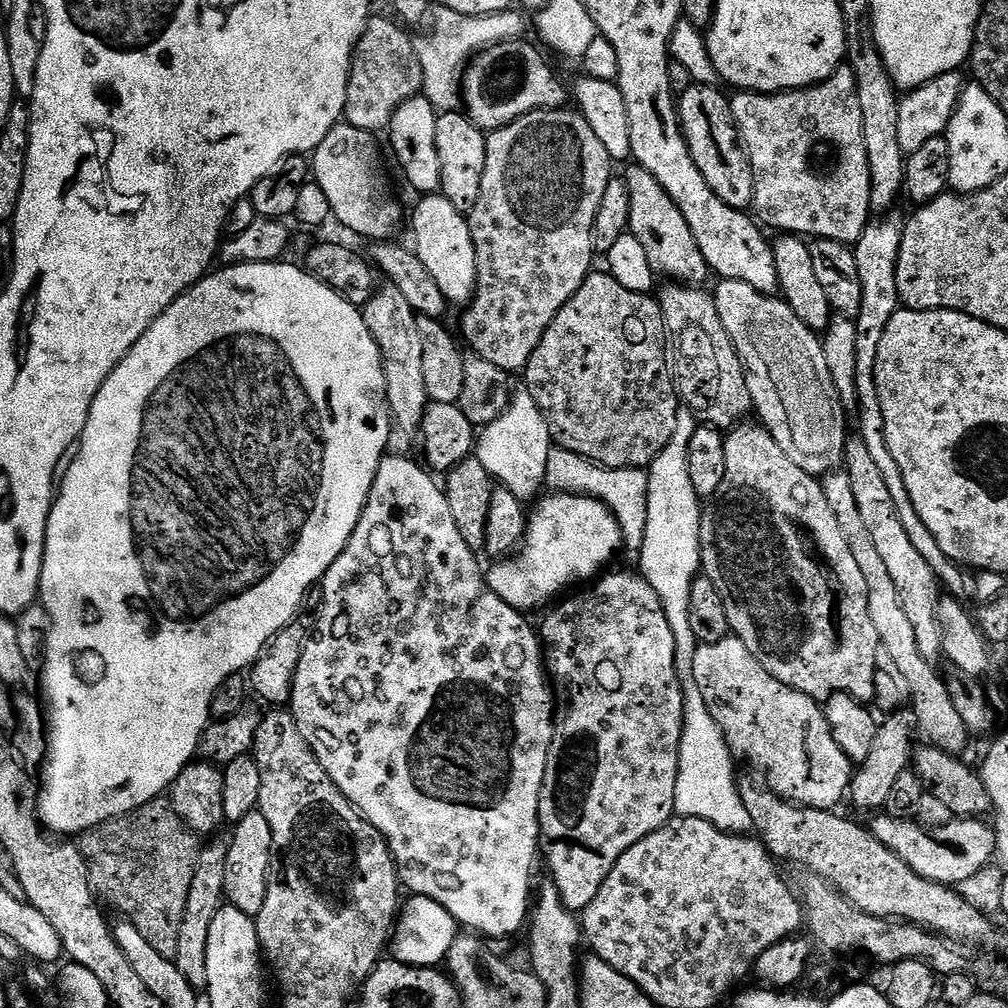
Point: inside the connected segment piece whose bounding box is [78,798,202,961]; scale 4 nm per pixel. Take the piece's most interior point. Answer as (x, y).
(141, 864)

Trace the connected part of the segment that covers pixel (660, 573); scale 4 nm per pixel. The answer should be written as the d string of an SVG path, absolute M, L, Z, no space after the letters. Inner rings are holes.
M683 406L676 412L674 422L674 435L670 442L654 458L654 462L648 465L648 509L646 510L646 538L642 538L642 546L638 553L640 559L639 575L658 594L662 602L662 610L666 610L666 622L670 622L670 630L674 630L674 646L676 647L676 669L680 675L680 683L684 686L684 733L680 743L680 765L678 766L678 786L674 794L674 806L676 816L689 816L700 818L710 822L718 830L733 834L748 834L752 832L750 813L740 797L740 784L736 780L736 772L732 769L734 753L729 748L724 731L714 722L710 710L706 706L706 698L702 698L702 690L698 690L698 682L694 682L692 671L694 670L694 654L698 647L698 641L694 629L690 627L690 590L701 571L699 526L702 511L702 498L694 490L694 482L690 482L690 438L694 438L698 427L696 413L691 408Z

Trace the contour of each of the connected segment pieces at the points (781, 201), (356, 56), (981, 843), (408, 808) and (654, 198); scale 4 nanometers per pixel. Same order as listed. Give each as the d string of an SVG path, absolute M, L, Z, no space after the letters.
M842 66L830 78L809 88L791 88L788 92L745 92L740 90L731 97L730 103L732 105L732 120L736 123L737 137L748 156L748 165L752 167L752 182L754 184L752 203L755 219L765 229L777 228L775 231L780 234L833 240L849 246L856 245L870 221L870 213L873 211L872 183L870 182L870 162L866 158L866 138L862 138L862 110L858 106L858 88L854 82L854 74L848 67Z
M373 15L368 21L368 27L356 43L352 51L352 73L348 79L346 90L346 104L344 106L343 119L358 130L366 130L373 134L380 134L385 131L398 106L406 102L412 96L421 95L424 83L422 82L422 70L415 54L413 37L407 36L405 29L395 19L387 20L384 16Z
M887 814L877 815L873 820L876 821L870 824L870 831L874 839L902 858L914 874L930 882L959 886L965 878L989 867L997 855L996 829L991 823L983 824L980 818L953 818L946 826L933 829L923 828L915 819L898 820Z
M385 455L378 466L378 474L374 474L374 486L370 486L370 494L366 498L366 506L358 518L358 526L354 526L354 534L350 538L350 542L346 542L342 554L338 554L334 566L330 566L330 570L326 570L322 581L324 597L320 600L320 617L316 620L316 632L314 628L309 640L304 643L302 662L298 662L298 670L294 674L290 711L294 722L298 722L298 730L302 734L302 738L306 738L306 742L314 750L317 758L320 759L320 764L326 770L326 774L330 774L334 786L338 786L340 793L353 804L364 819L368 820L380 831L380 835L388 843L388 849L392 852L393 860L396 861L396 875L400 877L401 885L407 891L409 888L410 891L408 892L412 896L425 896L433 899L434 902L440 903L456 919L458 925L479 934L481 937L512 938L515 937L515 932L523 924L525 927L526 921L530 916L530 893L534 888L534 880L532 884L532 867L535 866L536 860L538 864L538 849L540 846L540 791L546 774L546 762L548 761L550 742L552 741L554 696L550 691L549 681L546 679L546 668L542 663L542 644L538 639L537 633L534 628L531 628L524 621L527 620L525 613L519 612L517 608L512 608L506 602L502 602L502 598L498 598L498 594L494 594L494 590L490 590L485 569L483 567L480 569L480 564L476 561L477 553L470 546L466 546L462 534L458 534L458 526L454 526L454 518L450 514L450 502L446 502L446 494L443 487L438 483L437 477L423 463L417 462L415 464L414 461L415 459L406 456Z
M632 166L626 175L630 212L628 227L630 235L638 238L642 246L646 246L646 254L650 258L652 271L657 274L665 272L669 281L689 286L707 285L710 269L706 258L702 258L702 250L694 242L686 220L668 194L662 190L660 183L645 168Z

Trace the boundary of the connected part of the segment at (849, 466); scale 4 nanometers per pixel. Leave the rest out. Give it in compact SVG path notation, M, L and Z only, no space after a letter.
M852 434L844 442L843 467L850 478L850 487L854 489L854 499L858 505L858 511L862 514L864 525L867 527L870 538L874 541L874 547L878 550L879 557L894 581L894 590L898 590L898 598L902 602L902 610L906 610L908 621L914 629L914 639L918 641L918 650L926 662L935 665L943 657L942 632L938 630L936 614L938 602L942 595L942 585L936 579L929 563L918 554L913 547L901 519L898 518L894 501L890 498L889 489L885 485L881 473L877 469L866 443L858 434Z

